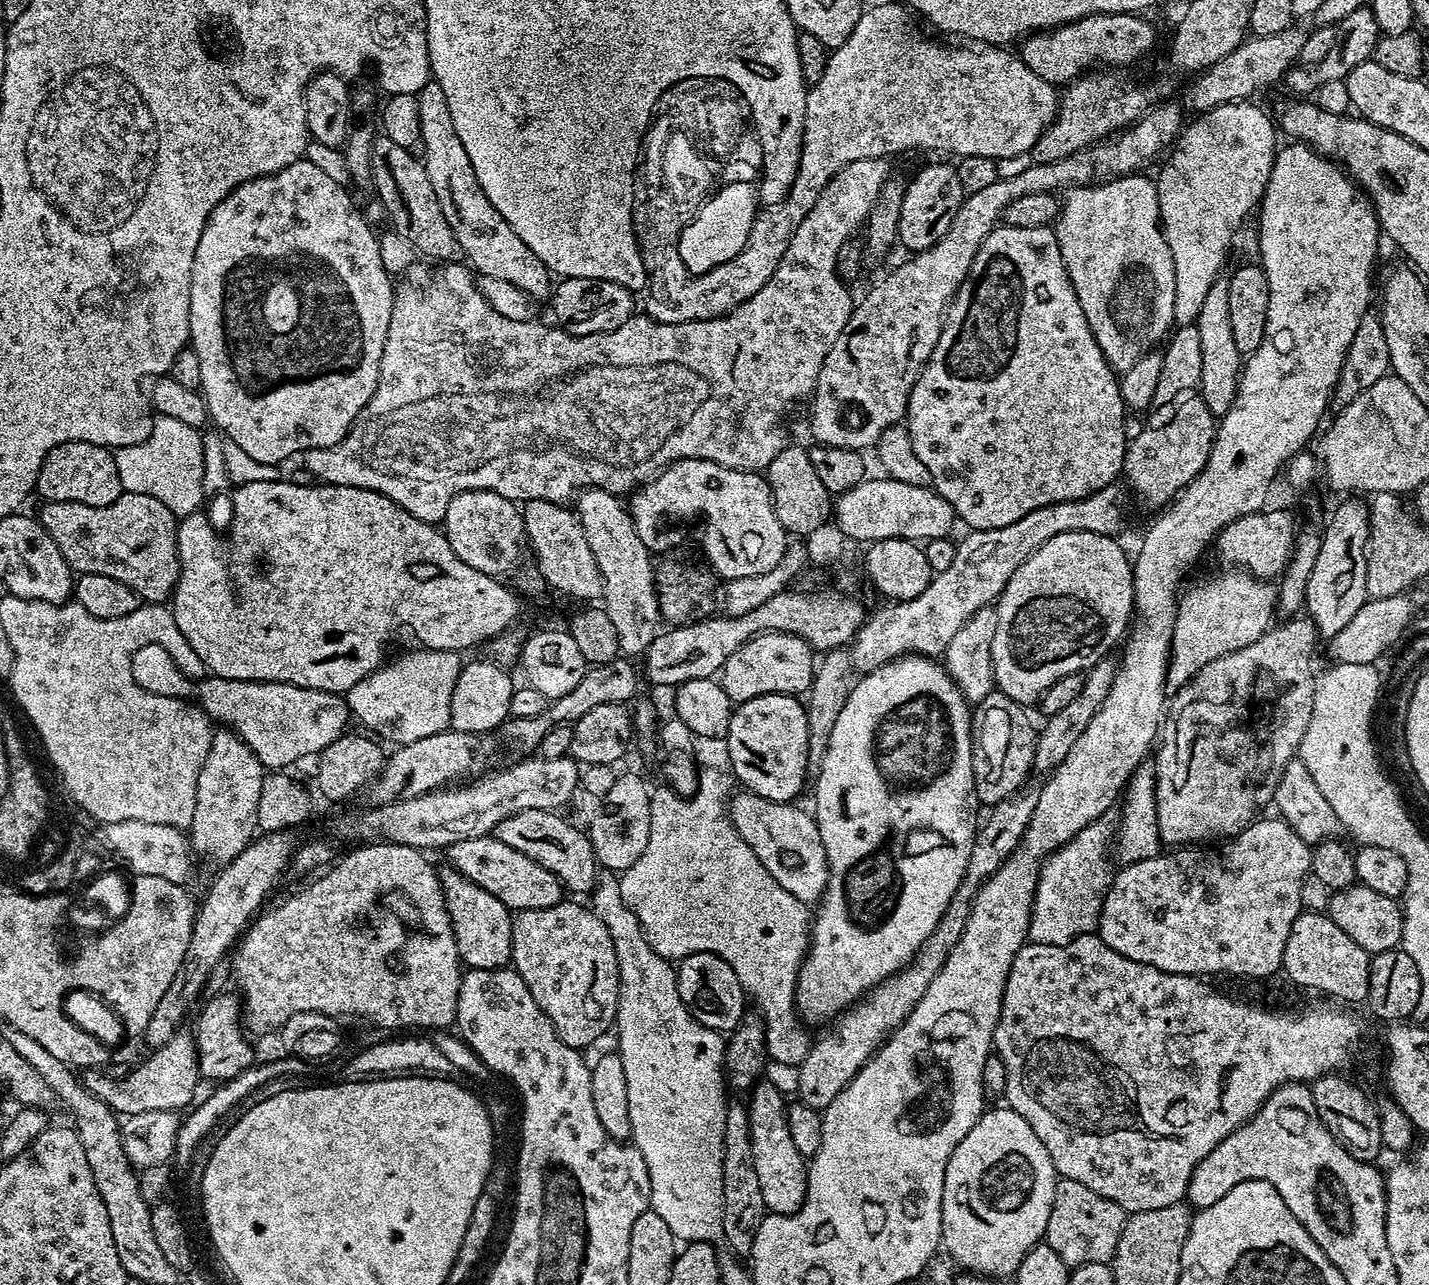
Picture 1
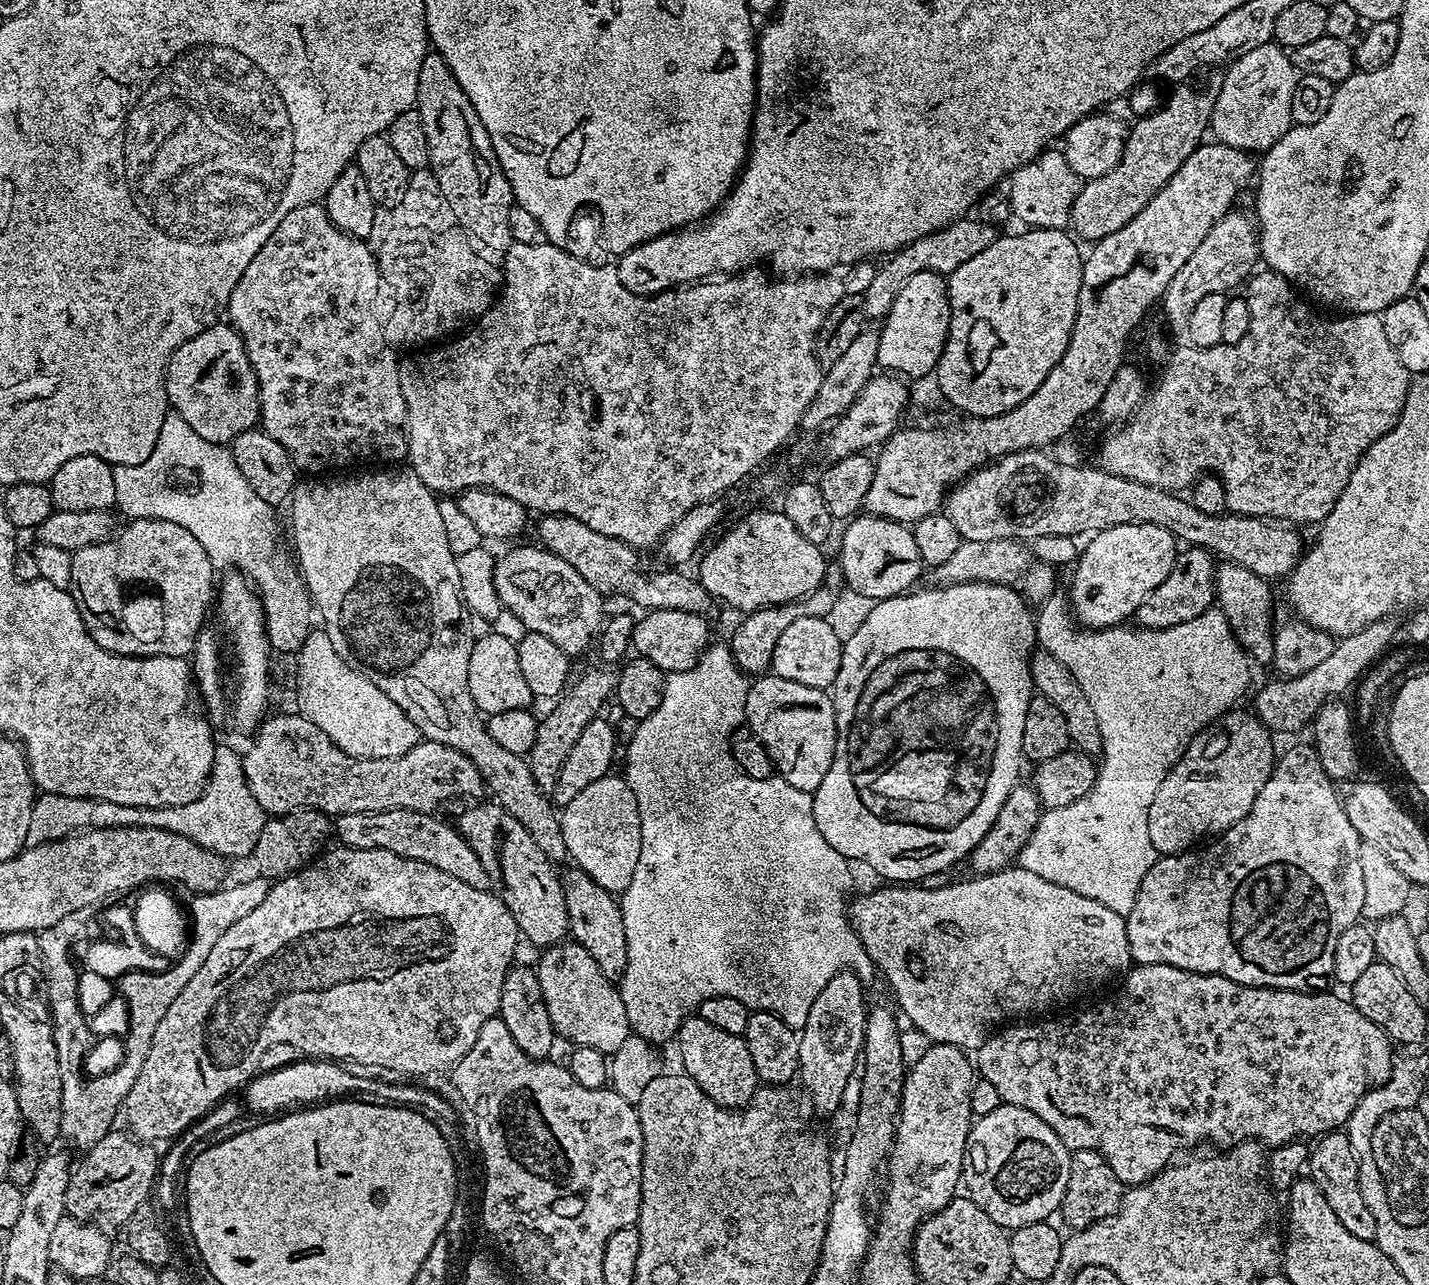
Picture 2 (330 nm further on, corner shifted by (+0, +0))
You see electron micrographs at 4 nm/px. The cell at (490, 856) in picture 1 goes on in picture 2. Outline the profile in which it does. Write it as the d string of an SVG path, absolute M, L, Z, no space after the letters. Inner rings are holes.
M408 808L386 810L385 812L363 812L362 814L342 814L335 817L334 836L346 848L358 850L390 850L390 854L398 854L402 858L410 858L418 862L426 862L430 866L438 866L438 870L446 870L454 878L466 882L466 886L474 886L474 890L489 890L492 887L486 870L482 870L482 862L478 862L478 854L470 850L470 846L457 827L443 824L435 820L435 815L426 812L411 812Z

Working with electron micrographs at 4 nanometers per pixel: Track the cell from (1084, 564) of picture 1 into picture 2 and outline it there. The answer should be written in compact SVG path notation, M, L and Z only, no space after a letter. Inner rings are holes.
M1153 524L1110 526L1110 530L1097 532L1089 540L1071 569L1071 615L1088 630L1123 625L1127 616L1135 617L1142 598L1170 574L1178 555L1178 541L1171 532Z

